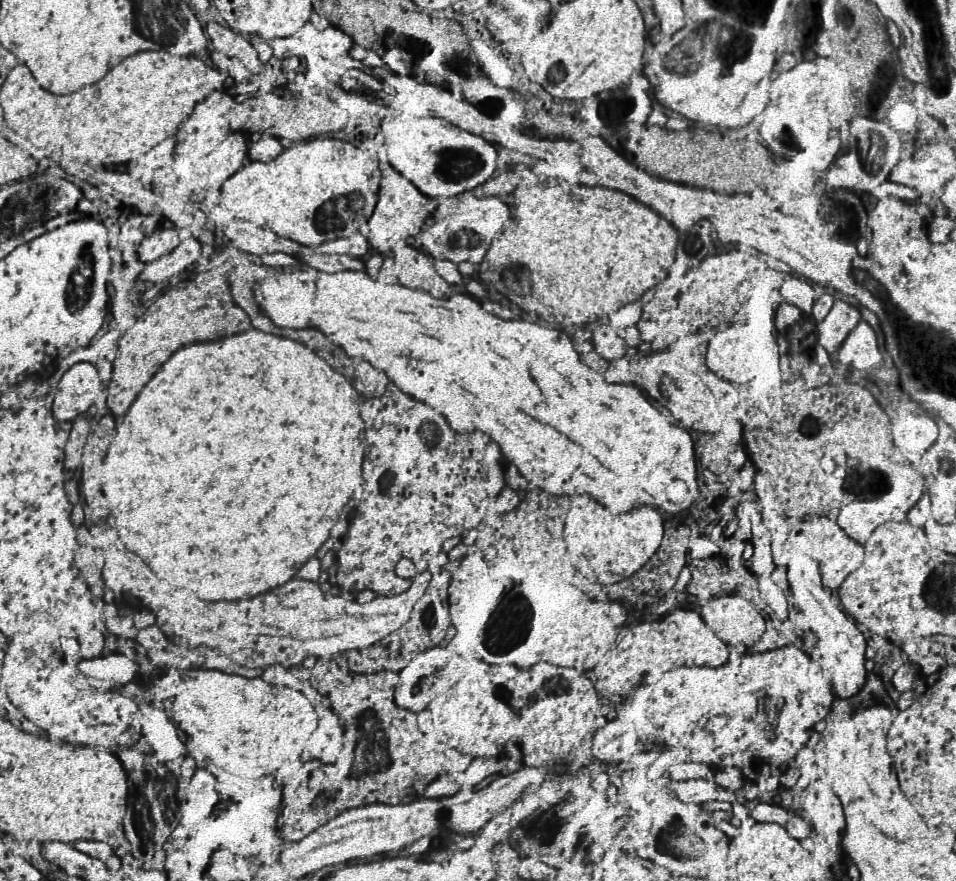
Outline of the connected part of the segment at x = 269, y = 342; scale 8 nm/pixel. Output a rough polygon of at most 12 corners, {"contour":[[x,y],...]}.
{"contour":[[250,328],[184,346],[102,466],[204,600],[294,578],[362,482],[352,384]]}

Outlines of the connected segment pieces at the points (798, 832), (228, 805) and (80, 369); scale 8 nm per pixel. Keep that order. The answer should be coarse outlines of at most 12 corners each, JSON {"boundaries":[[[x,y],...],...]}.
{"boundaries":[[[798,814],[790,816],[786,830],[796,840],[812,834],[812,826]],[[220,794],[214,804],[212,818],[218,818],[224,810],[236,808],[236,802]],[[92,362],[70,366],[56,388],[52,414],[74,420],[98,400]]]}

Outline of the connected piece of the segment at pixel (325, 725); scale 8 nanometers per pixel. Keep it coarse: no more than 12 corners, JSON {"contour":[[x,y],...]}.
{"contour":[[326,712],[308,740],[308,754],[334,764],[344,748],[336,712]]}

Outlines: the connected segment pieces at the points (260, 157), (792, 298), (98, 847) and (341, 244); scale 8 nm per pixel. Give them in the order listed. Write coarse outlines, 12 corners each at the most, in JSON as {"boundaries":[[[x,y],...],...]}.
{"boundaries":[[[254,134],[248,142],[252,162],[270,162],[280,154],[278,140]],[[796,280],[784,282],[780,292],[788,304],[810,312],[820,288]],[[74,842],[74,848],[108,860],[114,850],[106,842]],[[338,238],[316,248],[324,254],[348,254],[350,240]]]}

